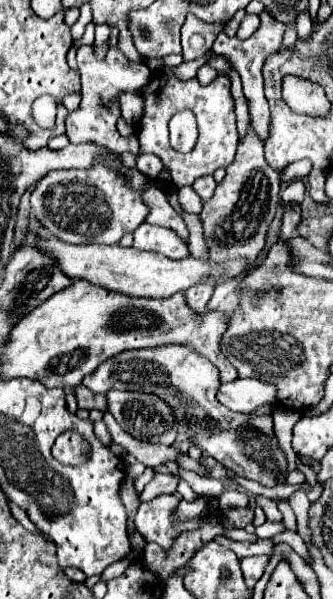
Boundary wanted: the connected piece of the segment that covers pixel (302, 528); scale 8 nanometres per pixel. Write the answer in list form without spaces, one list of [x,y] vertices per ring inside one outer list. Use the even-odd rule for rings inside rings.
[[[299,490],[293,493],[290,497],[290,506],[292,507],[297,520],[297,531],[301,535],[302,539],[307,542],[307,534],[309,534],[309,517],[308,509],[311,502],[309,501],[306,492]]]

